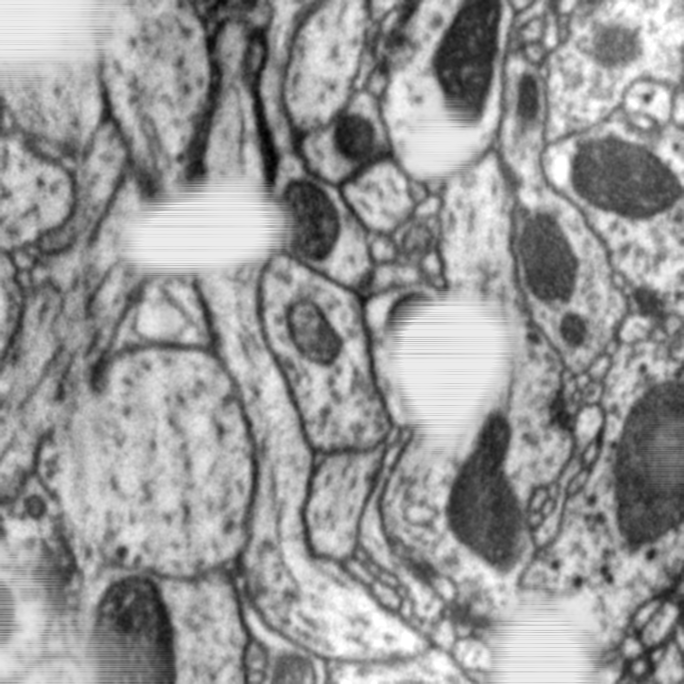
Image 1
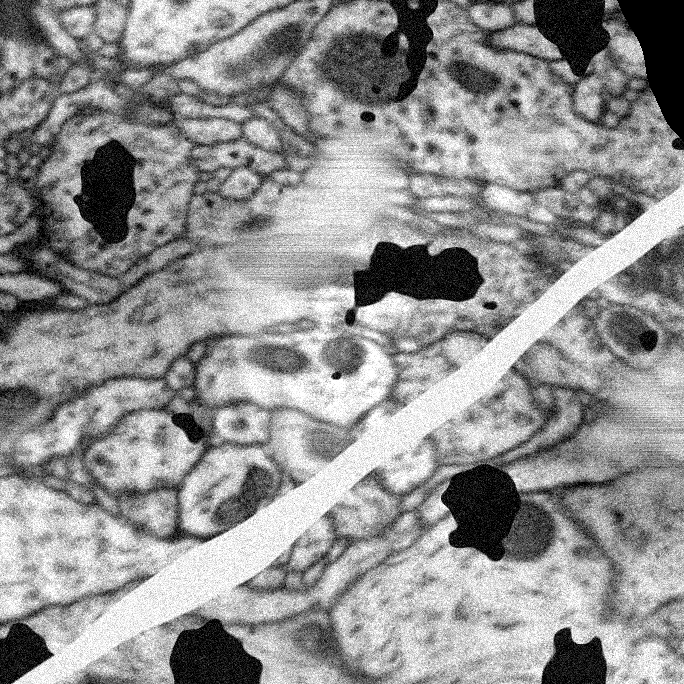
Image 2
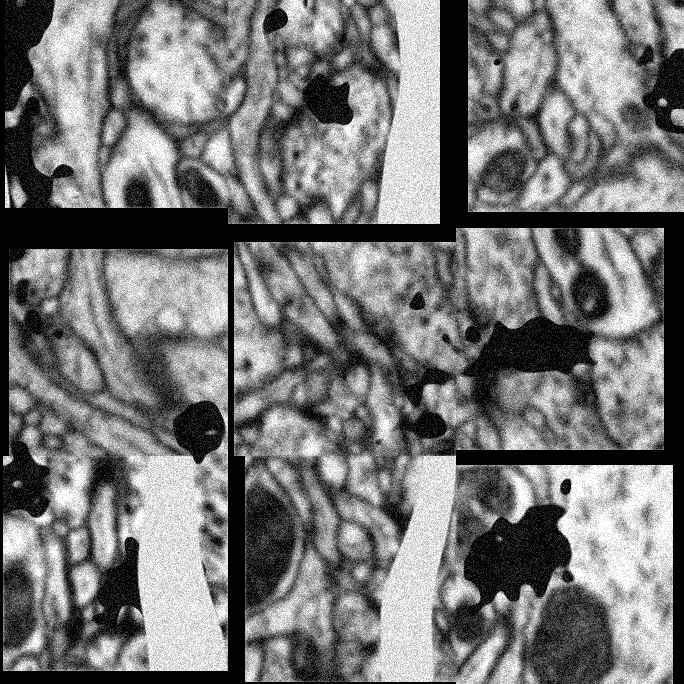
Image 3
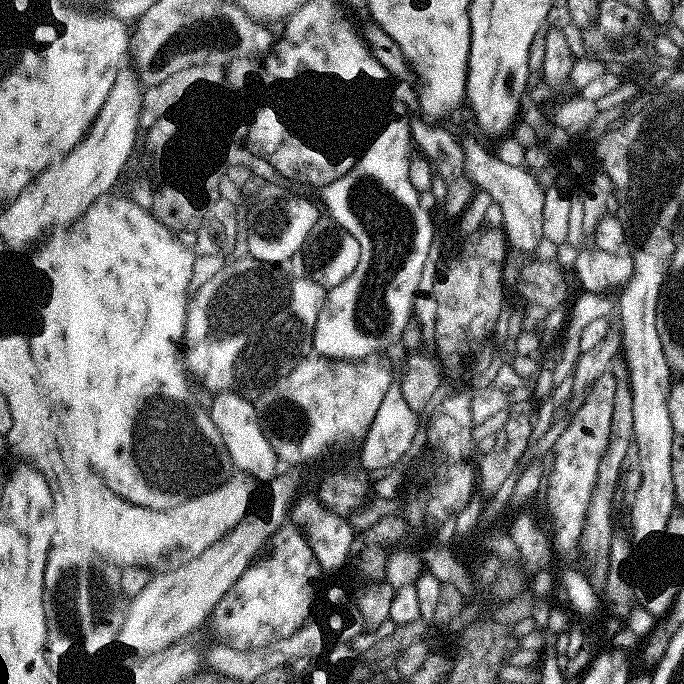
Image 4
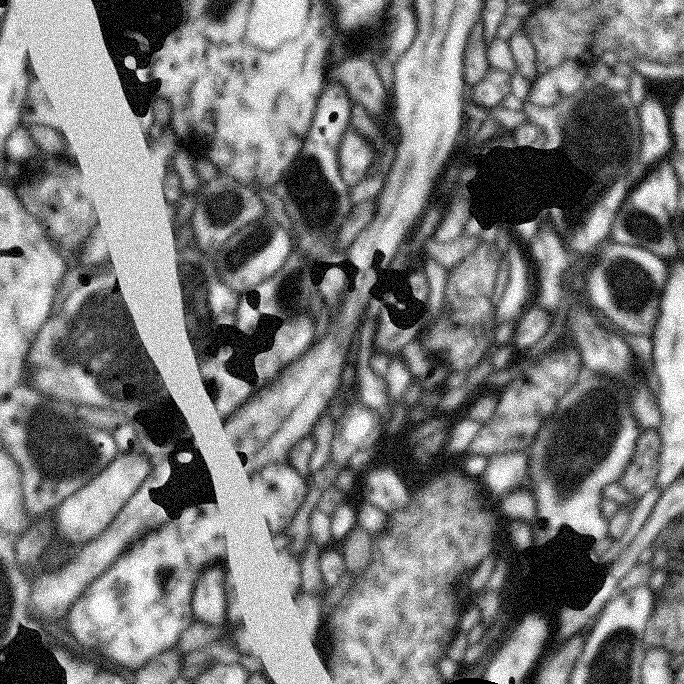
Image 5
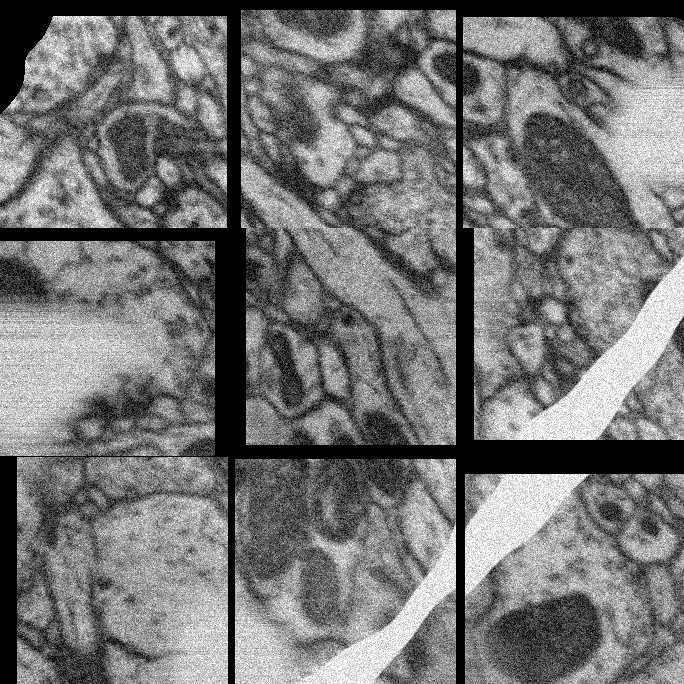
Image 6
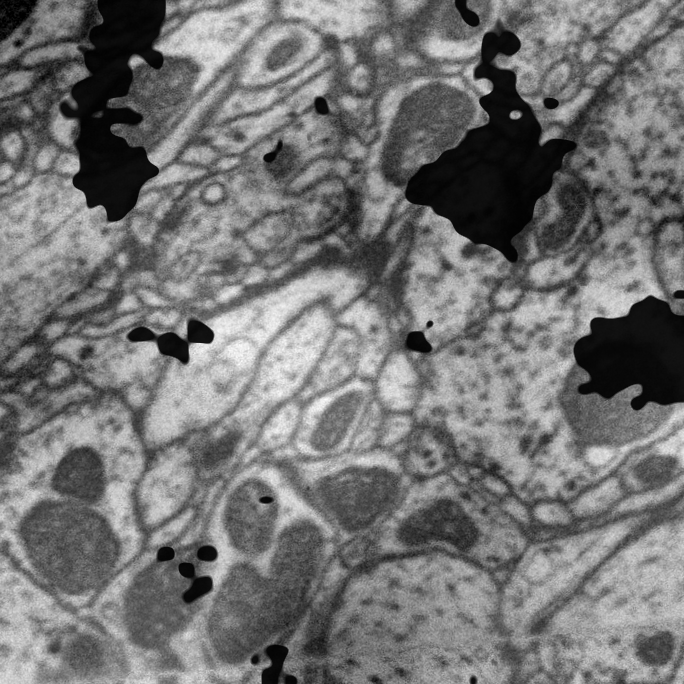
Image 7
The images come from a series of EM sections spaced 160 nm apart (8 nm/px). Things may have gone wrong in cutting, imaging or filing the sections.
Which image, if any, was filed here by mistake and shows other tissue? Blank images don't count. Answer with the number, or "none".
none

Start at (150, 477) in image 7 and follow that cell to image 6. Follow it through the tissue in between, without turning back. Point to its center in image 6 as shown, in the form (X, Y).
(431, 535)

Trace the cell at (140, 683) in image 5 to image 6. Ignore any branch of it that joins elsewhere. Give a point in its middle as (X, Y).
(665, 598)

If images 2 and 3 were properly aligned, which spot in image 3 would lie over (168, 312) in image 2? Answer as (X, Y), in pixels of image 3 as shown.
(66, 148)

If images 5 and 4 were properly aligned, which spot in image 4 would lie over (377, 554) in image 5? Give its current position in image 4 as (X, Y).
(473, 553)

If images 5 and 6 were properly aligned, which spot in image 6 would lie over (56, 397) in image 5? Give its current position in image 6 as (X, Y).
(322, 568)

